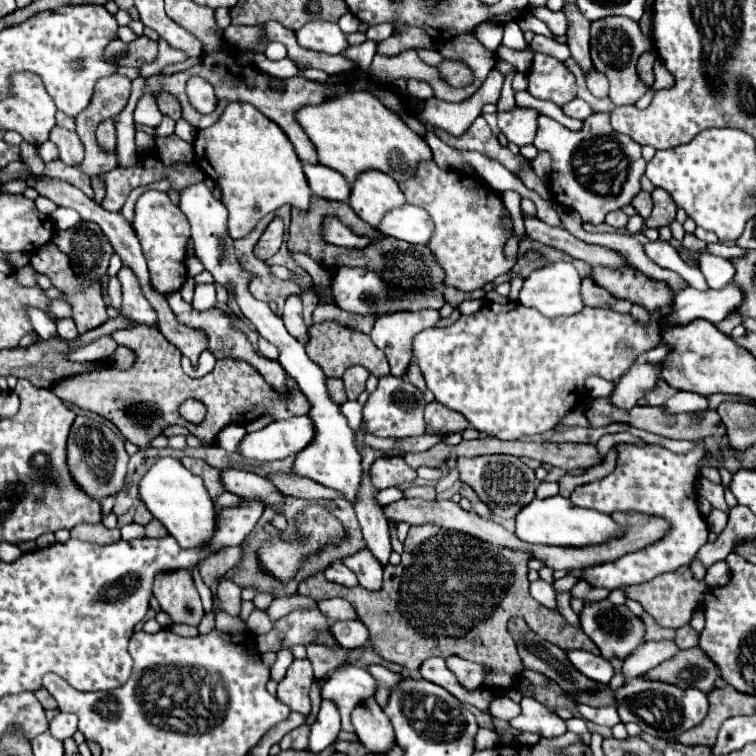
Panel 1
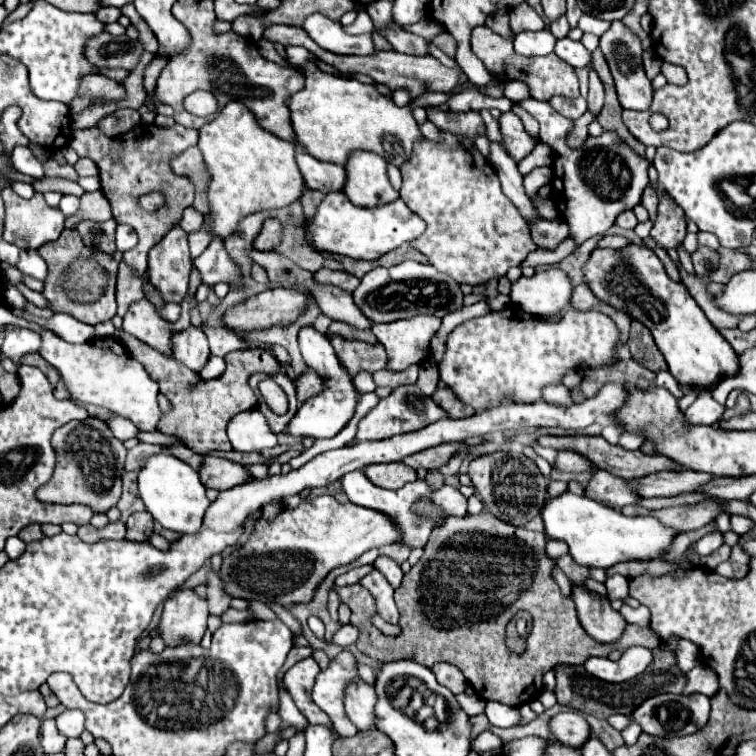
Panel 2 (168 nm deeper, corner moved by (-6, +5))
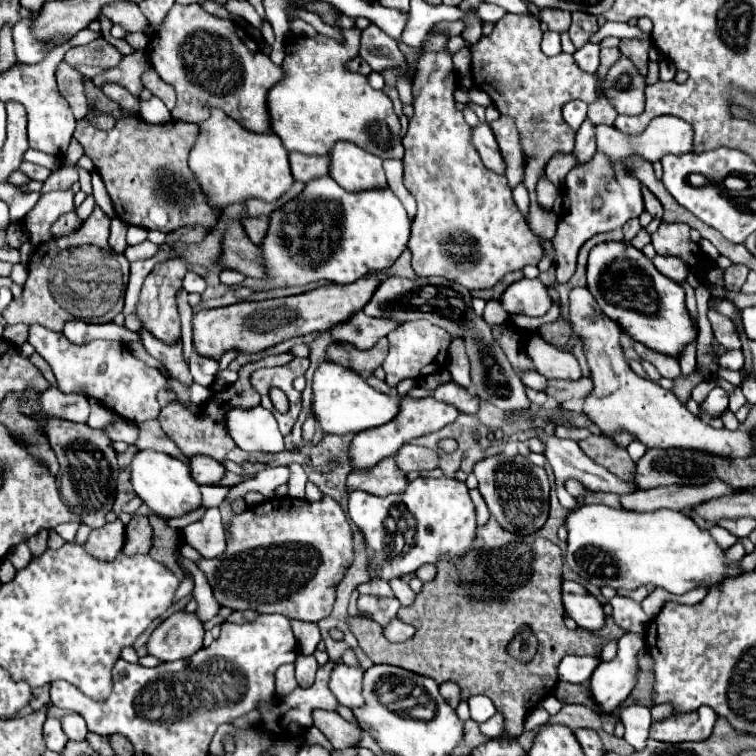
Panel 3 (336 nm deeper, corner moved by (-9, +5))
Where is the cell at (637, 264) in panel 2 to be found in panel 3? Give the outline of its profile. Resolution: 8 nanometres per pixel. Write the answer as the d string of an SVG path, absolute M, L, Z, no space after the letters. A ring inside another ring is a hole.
M611 241L591 249L587 287L607 317L619 323L631 339L653 351L679 359L681 351L697 337L697 325L687 311L683 287L659 273L653 261L629 243Z

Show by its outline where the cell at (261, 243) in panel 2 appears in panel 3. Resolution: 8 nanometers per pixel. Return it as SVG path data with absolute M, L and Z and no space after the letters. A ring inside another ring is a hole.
M261 215L261 217L253 217L253 219L243 219L243 227L245 227L247 237L255 245L261 245L261 241L265 239L265 233L269 229L269 217Z

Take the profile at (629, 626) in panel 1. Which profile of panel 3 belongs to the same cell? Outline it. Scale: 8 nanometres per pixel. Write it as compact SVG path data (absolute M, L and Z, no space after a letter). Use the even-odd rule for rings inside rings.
M563 581L563 605L569 617L575 619L579 627L589 631L599 631L605 627L605 611L597 597L591 593L575 593L575 587L583 587L573 581Z

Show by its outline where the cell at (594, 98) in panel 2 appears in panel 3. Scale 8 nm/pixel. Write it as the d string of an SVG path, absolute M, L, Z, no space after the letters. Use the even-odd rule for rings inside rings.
M587 117L583 121L583 125L577 131L577 139L575 139L575 155L577 155L577 163L585 163L593 157L595 153L595 137L593 137L593 129L595 123Z

